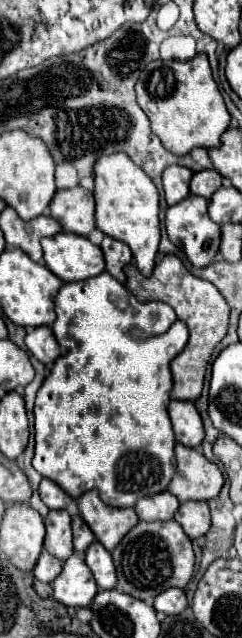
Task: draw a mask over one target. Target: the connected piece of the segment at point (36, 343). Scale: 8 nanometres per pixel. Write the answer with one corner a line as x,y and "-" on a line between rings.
42,325
42,327
36,327
32,329
28,335
26,335
26,345
30,349
30,353
42,361
44,365
48,363
54,363
58,357
60,357
60,347
58,347
58,341
54,339
54,333
50,331
48,325

